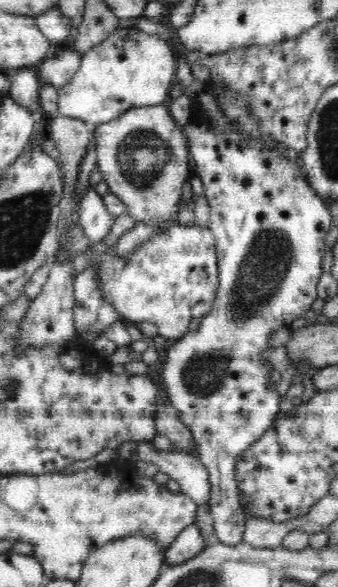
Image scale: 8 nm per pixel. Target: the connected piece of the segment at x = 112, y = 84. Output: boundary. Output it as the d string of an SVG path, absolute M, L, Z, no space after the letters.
M120 26L109 34L96 48L90 48L84 54L81 66L76 75L68 84L58 89L58 115L70 116L84 120L87 124L106 124L132 110L132 108L148 108L162 104L175 84L177 58L173 54L170 44L158 34L147 34L138 26Z

